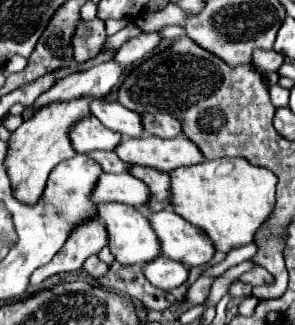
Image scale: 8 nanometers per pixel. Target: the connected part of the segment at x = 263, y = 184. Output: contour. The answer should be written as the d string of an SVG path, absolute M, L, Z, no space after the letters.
M241 157L229 161L233 163L233 169L227 175L215 173L221 161L203 161L193 167L179 167L177 171L169 171L169 199L175 213L191 225L203 229L205 235L213 239L213 247L223 253L227 253L231 247L253 241L255 231L273 211L277 183L277 177L271 171L249 165Z

